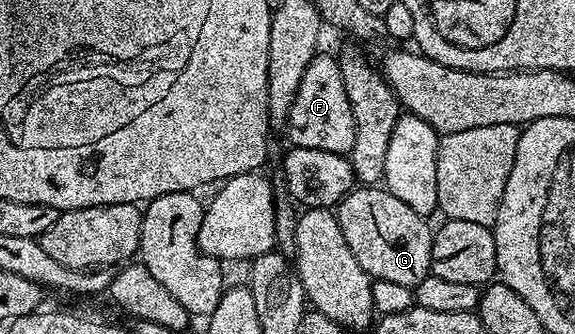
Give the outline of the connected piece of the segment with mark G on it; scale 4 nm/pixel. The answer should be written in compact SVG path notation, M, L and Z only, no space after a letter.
M355 187L339 201L336 216L340 231L348 243L348 251L356 255L356 263L373 280L389 279L392 283L404 283L411 287L431 276L430 260L434 234L431 222L416 215L384 187Z

